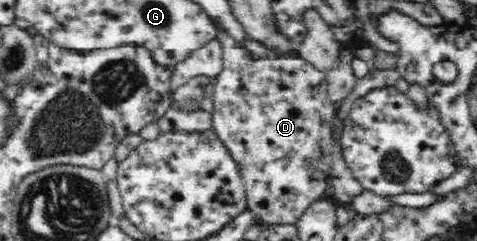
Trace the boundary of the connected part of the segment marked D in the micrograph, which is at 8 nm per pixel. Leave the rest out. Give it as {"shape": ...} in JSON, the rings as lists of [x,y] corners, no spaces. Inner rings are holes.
{"shape":[[[217,30],[217,34],[223,49],[223,67],[214,77],[213,129],[239,168],[247,206],[256,213],[257,220],[272,225],[294,225],[304,209],[328,188],[338,105],[329,99],[326,73],[299,56],[254,58],[221,30]]]}

